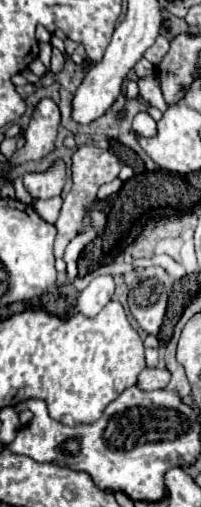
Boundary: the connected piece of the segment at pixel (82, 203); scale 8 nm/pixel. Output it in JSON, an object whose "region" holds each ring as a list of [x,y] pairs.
{"region":[[[83,145],[83,147],[75,149],[75,153],[73,153],[73,189],[67,193],[67,197],[63,201],[63,213],[57,219],[55,257],[63,257],[65,245],[77,235],[77,231],[81,227],[81,221],[87,215],[87,207],[97,197],[97,189],[103,183],[113,181],[119,175],[119,171],[121,171],[121,163],[119,163],[119,159],[113,153],[109,153],[105,149],[99,149],[99,147],[93,147],[93,145]]]}

